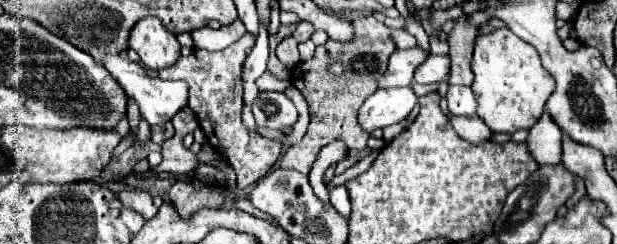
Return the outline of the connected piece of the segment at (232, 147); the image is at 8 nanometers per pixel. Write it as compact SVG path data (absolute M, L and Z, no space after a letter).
M244 33L234 45L220 53L210 53L204 49L194 49L188 57L180 57L176 65L170 65L168 69L158 71L158 77L164 80L182 80L190 85L188 91L188 107L198 115L200 127L206 133L210 145L220 151L220 155L230 163L230 167L236 171L236 185L240 189L256 183L266 173L270 173L272 165L278 161L280 155L280 143L256 137L252 131L248 131L242 125L240 113L242 113L242 65L252 51L256 43L256 37L252 33Z

